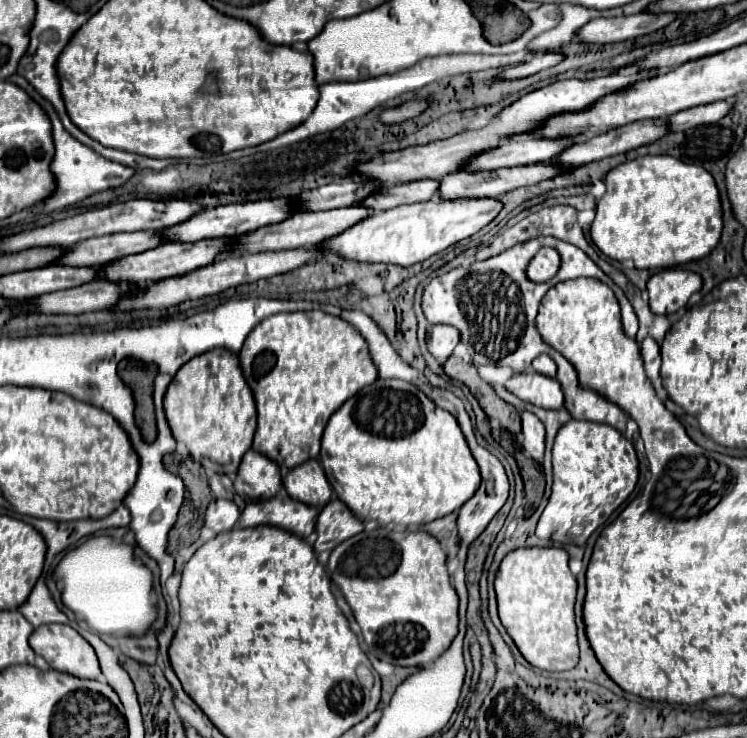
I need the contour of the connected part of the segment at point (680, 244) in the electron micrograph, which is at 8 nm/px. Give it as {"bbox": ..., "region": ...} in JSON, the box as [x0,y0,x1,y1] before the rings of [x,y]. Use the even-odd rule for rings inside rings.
{"bbox":[591,156,723,270],"region":[[[643,156],[609,170],[607,192],[597,202],[597,216],[591,224],[591,238],[597,248],[613,260],[633,260],[635,268],[657,270],[705,258],[719,242],[723,230],[723,208],[715,178],[701,166],[685,164],[669,156]]]}

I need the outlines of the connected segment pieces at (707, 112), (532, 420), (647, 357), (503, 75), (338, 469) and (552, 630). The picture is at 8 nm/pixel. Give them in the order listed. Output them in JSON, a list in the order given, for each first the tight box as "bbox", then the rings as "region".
[{"bbox":[667,102,729,132],"region":[[[713,102],[709,106],[695,106],[689,110],[681,110],[673,116],[667,118],[667,128],[669,132],[677,132],[677,130],[687,130],[699,124],[709,124],[709,122],[717,122],[719,118],[723,118],[729,112],[729,104],[727,102]]]},{"bbox":[521,412,545,462],"region":[[[523,412],[521,414],[521,424],[523,433],[522,452],[527,458],[533,458],[535,462],[543,460],[543,452],[545,452],[545,426],[543,422],[531,414],[531,412]]]},{"bbox":[641,340,659,362],"region":[[[643,340],[641,356],[643,356],[643,362],[651,362],[659,356],[659,346],[655,344],[655,340]]]},{"bbox":[495,52,565,80],"region":[[[537,52],[535,56],[527,58],[525,62],[521,62],[519,66],[513,66],[513,68],[507,68],[503,72],[499,72],[495,76],[495,80],[519,80],[519,78],[525,78],[525,76],[531,76],[539,70],[545,70],[545,68],[551,68],[555,64],[559,64],[565,56],[561,54],[549,54],[549,52]]]},{"bbox":[319,380,481,532],"region":[[[377,380],[349,398],[325,426],[319,460],[337,498],[363,520],[363,532],[377,528],[419,532],[421,524],[429,524],[461,508],[477,492],[481,482],[479,466],[457,420],[435,406],[415,384],[405,380]]]},{"bbox":[495,548,577,672],"region":[[[515,548],[495,574],[495,594],[501,624],[513,638],[523,658],[541,670],[563,672],[577,666],[577,626],[575,626],[575,592],[577,582],[567,566],[563,548]]]}]

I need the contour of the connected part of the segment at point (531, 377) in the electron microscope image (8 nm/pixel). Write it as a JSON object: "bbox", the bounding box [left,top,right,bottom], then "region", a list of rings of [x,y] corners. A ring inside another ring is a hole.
{"bbox":[505,370,565,410],"region":[[[533,370],[511,376],[505,382],[505,388],[517,398],[521,398],[523,402],[529,402],[539,408],[555,410],[555,408],[561,408],[565,402],[565,396],[563,396],[563,390],[557,378],[549,378]]]}

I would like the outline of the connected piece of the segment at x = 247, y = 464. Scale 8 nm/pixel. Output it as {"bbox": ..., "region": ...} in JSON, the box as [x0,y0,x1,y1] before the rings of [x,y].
{"bbox":[235,450,281,500],"region":[[[249,450],[239,466],[235,478],[235,490],[239,496],[249,500],[265,500],[273,498],[281,488],[281,472],[279,466],[269,462],[263,454]]]}

